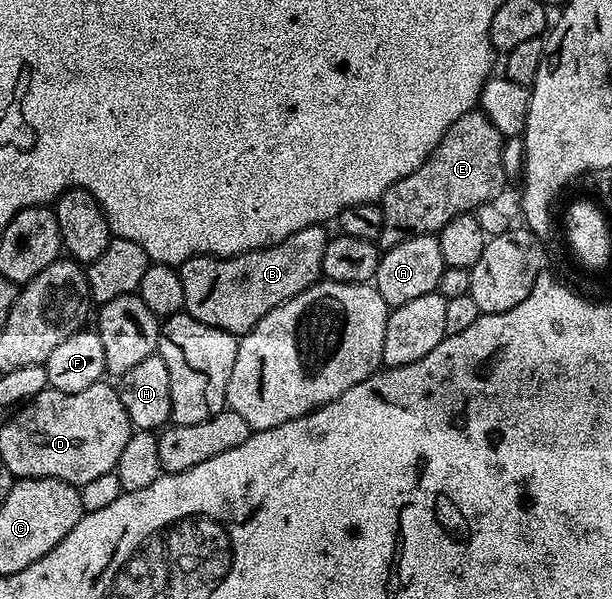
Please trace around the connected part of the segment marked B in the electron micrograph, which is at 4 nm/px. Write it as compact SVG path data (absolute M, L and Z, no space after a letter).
M320 225L304 227L279 245L242 253L238 257L193 257L177 266L184 283L184 310L208 327L245 335L278 305L318 284L322 277L327 230Z

